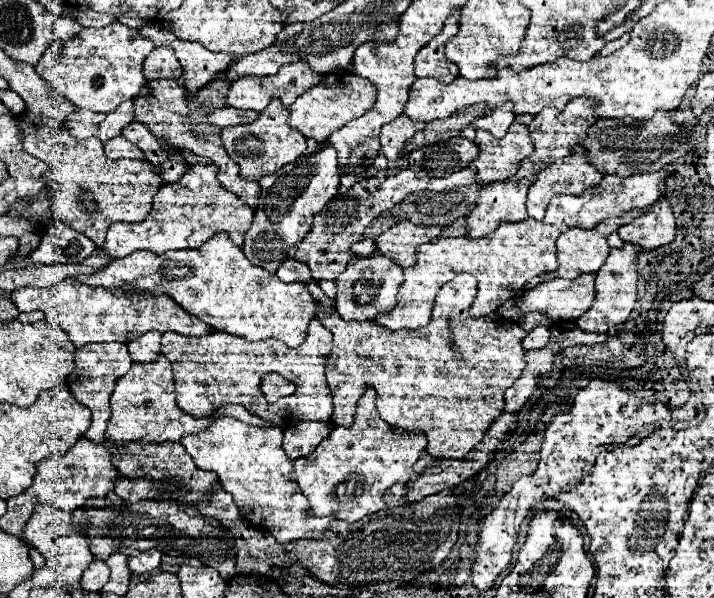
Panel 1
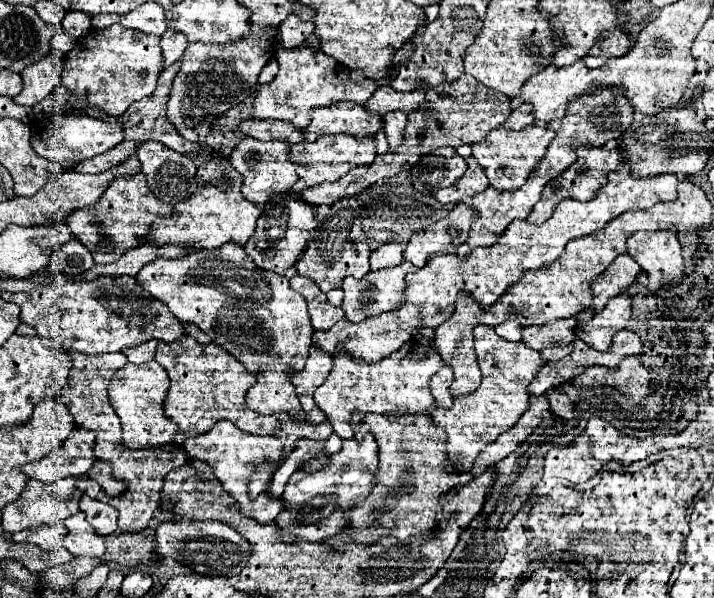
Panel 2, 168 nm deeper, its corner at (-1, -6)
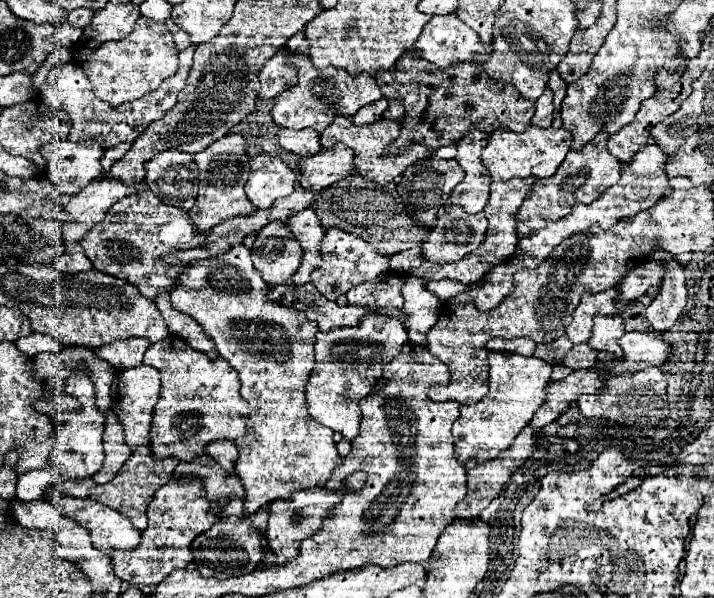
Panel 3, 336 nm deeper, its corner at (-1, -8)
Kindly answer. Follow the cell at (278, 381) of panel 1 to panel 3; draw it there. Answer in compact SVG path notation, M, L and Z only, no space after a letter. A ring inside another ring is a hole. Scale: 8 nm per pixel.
M236 244L218 256L186 264L170 290L172 306L178 308L178 312L192 316L216 342L218 354L238 372L242 382L240 394L252 408L248 422L250 432L236 440L238 448L242 448L242 456L236 460L236 472L246 488L244 510L248 514L254 514L262 504L288 498L294 490L324 486L334 468L342 464L342 456L336 452L336 444L332 440L334 432L310 418L306 412L304 392L308 376L314 368L314 334L318 332L318 326L310 322L304 312L270 300L268 292L270 284L266 284L260 272L252 266L250 250L244 244Z

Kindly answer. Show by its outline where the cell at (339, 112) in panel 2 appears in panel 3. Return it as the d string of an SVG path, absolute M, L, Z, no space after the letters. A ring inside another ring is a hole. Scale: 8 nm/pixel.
M334 116L332 124L326 126L322 132L320 132L320 144L324 148L328 148L330 144L334 142L344 142L348 144L348 148L352 148L356 154L354 154L354 166L358 168L358 172L372 180L372 182L378 182L378 184L388 184L392 182L398 174L402 174L410 164L422 160L422 158L428 158L434 154L434 150L428 150L428 148L422 148L420 144L414 144L410 146L406 152L400 152L396 156L394 150L386 150L388 144L392 140L396 140L400 134L400 122L386 122L386 120L378 120L370 126L356 126L352 122L352 116Z

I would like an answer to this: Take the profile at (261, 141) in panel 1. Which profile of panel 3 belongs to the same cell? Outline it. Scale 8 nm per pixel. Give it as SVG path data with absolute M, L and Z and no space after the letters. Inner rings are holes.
M258 154L250 158L250 178L246 196L256 208L270 208L276 198L290 196L296 190L294 170L276 154Z

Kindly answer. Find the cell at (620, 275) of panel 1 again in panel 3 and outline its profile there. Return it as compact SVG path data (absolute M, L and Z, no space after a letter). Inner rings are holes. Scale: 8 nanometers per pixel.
M620 316L594 318L594 328L592 328L592 336L588 340L588 346L622 356L622 348L618 346L618 338L622 334L624 334L624 320Z

